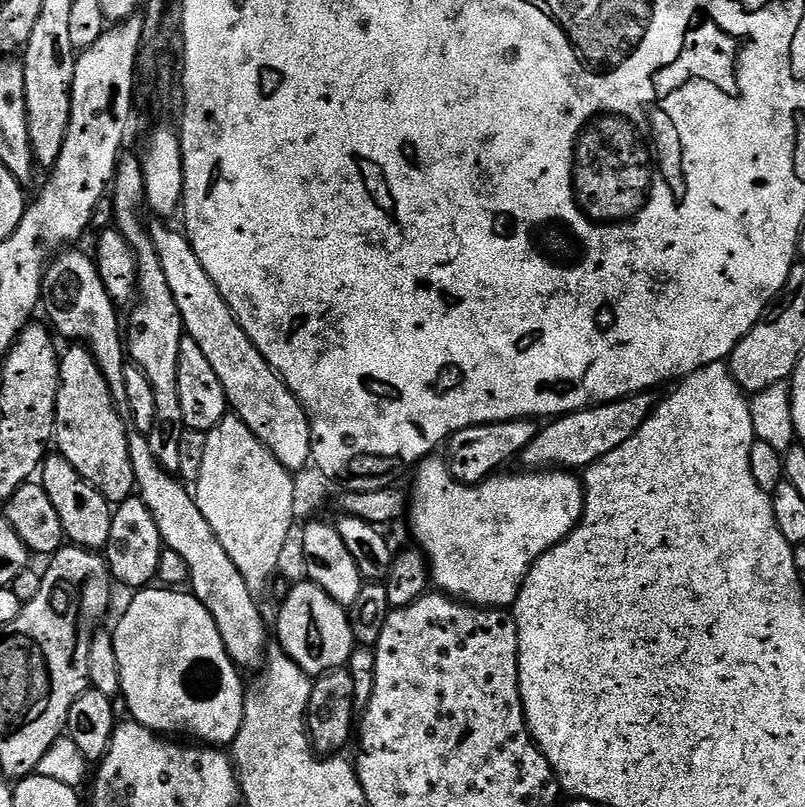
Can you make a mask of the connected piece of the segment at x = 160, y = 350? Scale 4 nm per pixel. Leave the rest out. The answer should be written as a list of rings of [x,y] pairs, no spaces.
[[[124,154],[116,161],[116,174],[110,185],[110,200],[111,196],[112,208],[116,211],[114,227],[117,232],[122,233],[125,242],[131,248],[136,266],[138,303],[131,309],[133,310],[132,325],[126,328],[126,352],[131,363],[144,373],[144,377],[154,390],[156,417],[154,426],[146,433],[150,454],[164,471],[176,474],[178,473],[178,442],[186,431],[182,422],[182,406],[178,402],[178,350],[180,340],[185,336],[185,330],[149,233],[144,224],[140,225],[140,208],[142,212],[144,204],[144,179],[142,166],[135,155],[132,157]]]

